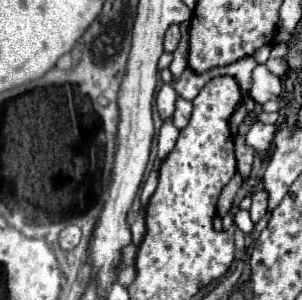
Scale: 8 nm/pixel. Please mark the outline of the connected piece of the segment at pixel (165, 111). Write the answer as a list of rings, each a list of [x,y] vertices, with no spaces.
[[[162,85],[162,89],[156,95],[156,107],[162,119],[170,119],[174,115],[176,107],[176,91],[170,85]]]

